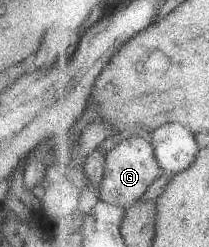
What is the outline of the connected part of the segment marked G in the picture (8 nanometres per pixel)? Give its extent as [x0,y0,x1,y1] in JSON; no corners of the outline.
[97,135,167,209]

